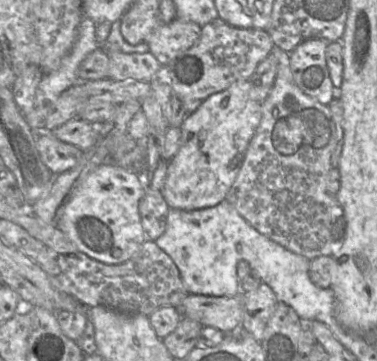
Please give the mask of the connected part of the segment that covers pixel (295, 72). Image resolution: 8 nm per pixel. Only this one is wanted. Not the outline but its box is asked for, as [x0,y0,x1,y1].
[289,39,333,105]

